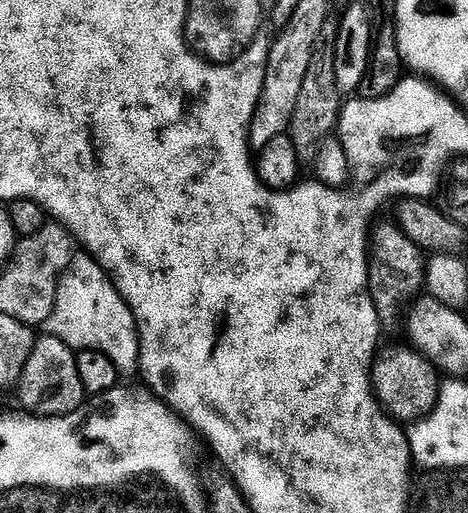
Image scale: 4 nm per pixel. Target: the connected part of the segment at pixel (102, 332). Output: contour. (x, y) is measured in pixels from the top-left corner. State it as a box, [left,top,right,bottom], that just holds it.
[47,273,141,377]

